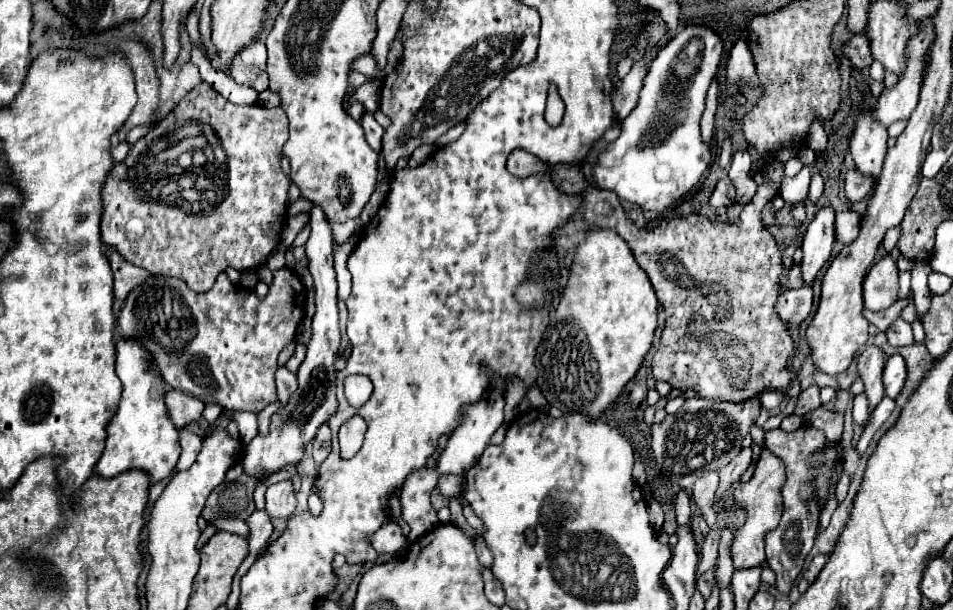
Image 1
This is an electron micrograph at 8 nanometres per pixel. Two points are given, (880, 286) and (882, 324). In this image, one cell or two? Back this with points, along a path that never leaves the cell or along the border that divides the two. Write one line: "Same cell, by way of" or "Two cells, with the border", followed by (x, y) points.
Two cells, with the border (865, 309), (870, 309), (878, 313), (879, 311), (887, 310), (888, 308), (890, 308), (890, 306), (892, 306), (892, 304), (895, 304), (899, 300)

